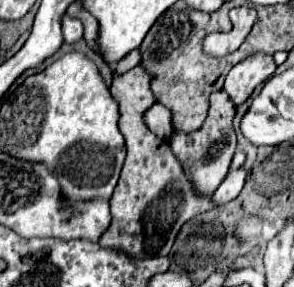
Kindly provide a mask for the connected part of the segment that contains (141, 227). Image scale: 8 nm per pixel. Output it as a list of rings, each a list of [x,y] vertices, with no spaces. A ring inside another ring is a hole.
[[[133,67],[131,71],[127,73],[121,73],[121,75],[113,75],[111,79],[111,93],[113,97],[117,97],[119,101],[119,107],[121,107],[121,119],[119,119],[119,127],[121,127],[121,133],[125,137],[125,145],[127,145],[127,159],[125,159],[125,165],[123,165],[123,171],[121,171],[121,179],[115,187],[115,193],[111,197],[111,215],[113,215],[113,221],[109,225],[109,229],[101,235],[99,239],[99,245],[101,247],[117,247],[117,249],[123,249],[127,255],[131,257],[139,257],[139,259],[145,259],[145,257],[157,257],[157,255],[169,255],[171,247],[173,247],[173,241],[177,239],[177,225],[179,225],[179,231],[181,227],[205,213],[205,211],[211,211],[215,207],[211,195],[201,195],[195,191],[193,187],[193,181],[185,175],[183,171],[183,165],[181,161],[173,155],[169,143],[167,143],[167,151],[163,149],[161,153],[161,145],[165,143],[165,139],[159,139],[155,133],[149,131],[149,127],[145,125],[143,121],[143,113],[155,103],[155,97],[151,93],[151,75],[141,67]]]

